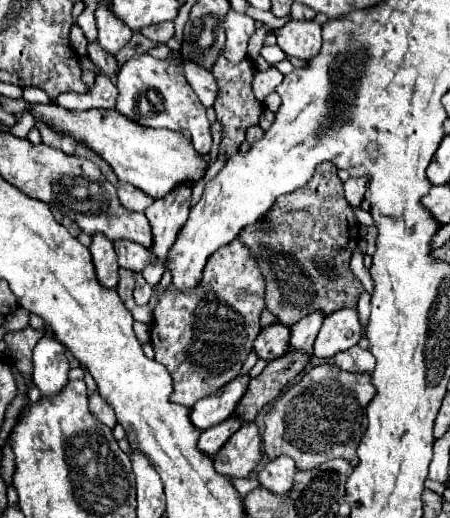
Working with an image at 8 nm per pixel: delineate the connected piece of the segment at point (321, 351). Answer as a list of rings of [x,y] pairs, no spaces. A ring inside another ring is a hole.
[[[342,308],[340,312],[330,314],[314,344],[316,358],[332,358],[336,352],[348,350],[358,344],[362,338],[362,324],[356,308]]]

